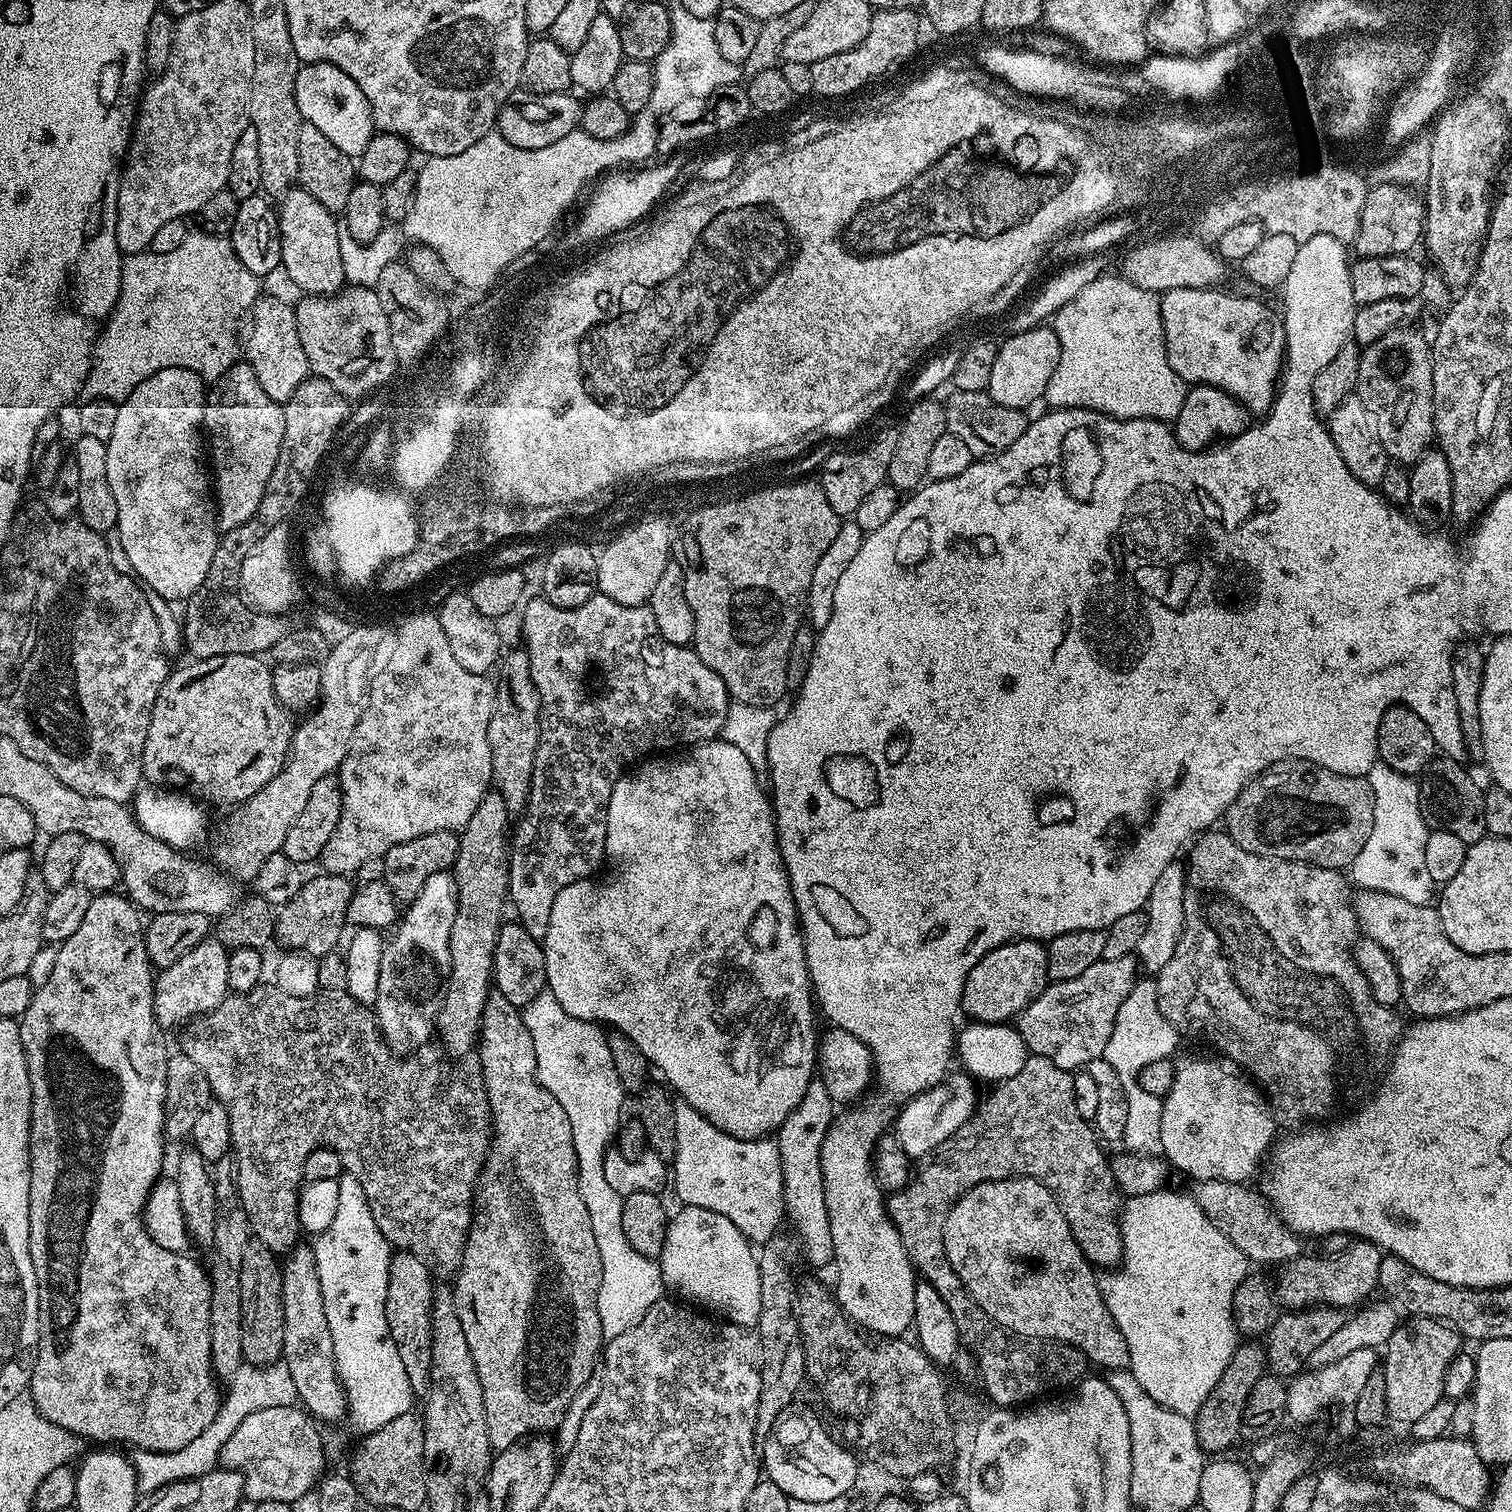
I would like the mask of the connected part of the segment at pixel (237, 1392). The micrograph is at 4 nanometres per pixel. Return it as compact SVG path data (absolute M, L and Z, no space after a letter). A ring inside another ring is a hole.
M245 1362L230 1377L228 1384L230 1386L226 1388L214 1422L182 1450L158 1452L135 1449L133 1451L130 1459L135 1467L136 1486L139 1493L148 1495L164 1485L180 1480L196 1479L201 1474L212 1471L219 1465L222 1446L230 1440L230 1435L238 1430L244 1418L250 1417L257 1410L275 1406L294 1406L299 1399L289 1367L282 1362L269 1365L254 1365Z

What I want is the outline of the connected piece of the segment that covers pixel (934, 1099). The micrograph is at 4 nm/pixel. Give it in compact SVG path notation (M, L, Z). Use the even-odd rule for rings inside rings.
M965 1072L957 1073L951 1073L934 1087L909 1097L903 1103L901 1112L899 1109L894 1122L894 1135L909 1159L922 1160L931 1155L938 1145L949 1140L976 1111L978 1096L976 1100L973 1077Z

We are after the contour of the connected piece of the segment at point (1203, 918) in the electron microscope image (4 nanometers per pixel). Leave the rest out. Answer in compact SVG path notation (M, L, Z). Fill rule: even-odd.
M1209 830L1191 845L1192 853L1186 859L1184 878L1184 929L1182 938L1176 944L1174 958L1166 962L1164 969L1155 977L1158 994L1158 1010L1176 1029L1181 1037L1193 1036L1196 1040L1205 1040L1213 1044L1219 1055L1239 1064L1245 1073L1262 1089L1275 1119L1281 1125L1300 1126L1305 1122L1316 1122L1343 1100L1352 1100L1355 1096L1363 1097L1368 1087L1381 1079L1382 1073L1390 1063L1392 1050L1402 1035L1402 1023L1387 1004L1378 1002L1352 956L1352 947L1358 941L1356 909L1350 903L1350 896L1344 891L1350 888L1334 868L1315 868L1313 864L1299 864L1293 860L1271 860L1242 850L1232 841L1231 836L1223 831Z

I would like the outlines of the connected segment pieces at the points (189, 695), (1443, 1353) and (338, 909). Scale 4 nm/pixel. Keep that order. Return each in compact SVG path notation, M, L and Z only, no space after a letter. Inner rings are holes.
M226 654L218 658L206 658L205 660L193 659L188 662L192 664L186 665L185 668L180 668L177 672L176 669L169 671L166 682L162 686L162 690L158 690L158 698L154 702L154 710L150 718L150 730L146 730L146 746L142 754L142 770L144 771L144 780L149 785L161 790L187 790L189 793L199 797L201 801L209 800L212 804L239 806L254 794L258 794L258 790L262 790L262 786L266 786L266 782L270 782L270 778L274 778L274 774L278 774L283 770L292 751L294 720L286 709L280 705L278 698L274 694L272 689L272 668L269 665L264 665L260 660L263 659L259 655Z
M1417 1316L1407 1322L1409 1324L1397 1323L1394 1334L1388 1339L1388 1368L1385 1367L1383 1373L1389 1417L1404 1426L1411 1426L1445 1395L1444 1379L1452 1360L1462 1351L1462 1337L1443 1320Z
M319 875L313 880L312 877L305 879L298 894L294 894L290 902L279 905L274 916L275 939L281 940L286 946L285 949L302 952L313 958L325 956L341 947L340 935L348 924L348 907L354 891L353 881L349 877Z

